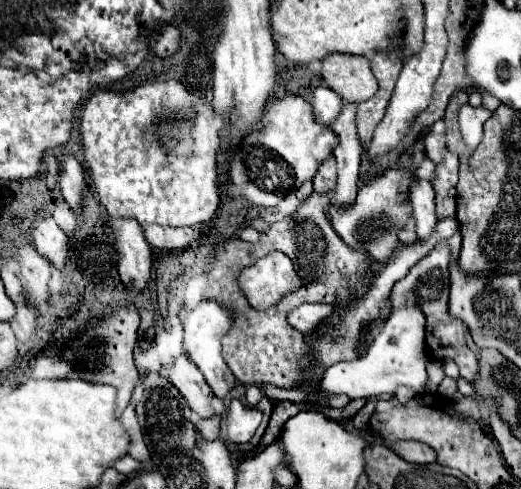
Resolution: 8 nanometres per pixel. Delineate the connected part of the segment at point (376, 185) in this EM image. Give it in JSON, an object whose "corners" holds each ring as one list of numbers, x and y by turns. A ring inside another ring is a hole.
{"corners":[[415,140,409,148,405,148,397,160,395,166,375,174,373,182,367,186,361,186,357,192,357,198,349,206,329,206,329,220,333,230,339,234,339,238,351,246,353,250,365,252,373,262,385,264,393,252,399,248,399,228,405,228,411,218,411,202,409,196,401,198,401,180,405,174,415,174,417,166,425,160,423,154,423,140]]}

